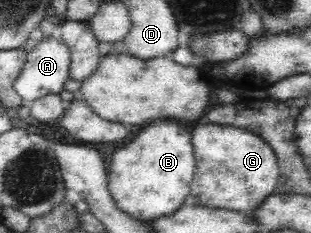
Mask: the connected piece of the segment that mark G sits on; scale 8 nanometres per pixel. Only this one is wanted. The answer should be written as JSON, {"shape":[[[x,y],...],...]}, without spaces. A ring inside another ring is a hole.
{"shape":[[[199,124],[191,134],[197,162],[190,186],[191,200],[201,206],[251,214],[267,196],[275,193],[280,176],[278,160],[271,146],[259,135],[219,124]]]}

